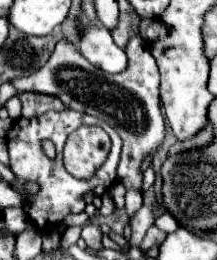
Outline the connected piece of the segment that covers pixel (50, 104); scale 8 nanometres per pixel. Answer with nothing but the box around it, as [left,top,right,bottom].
[20,92,66,118]

